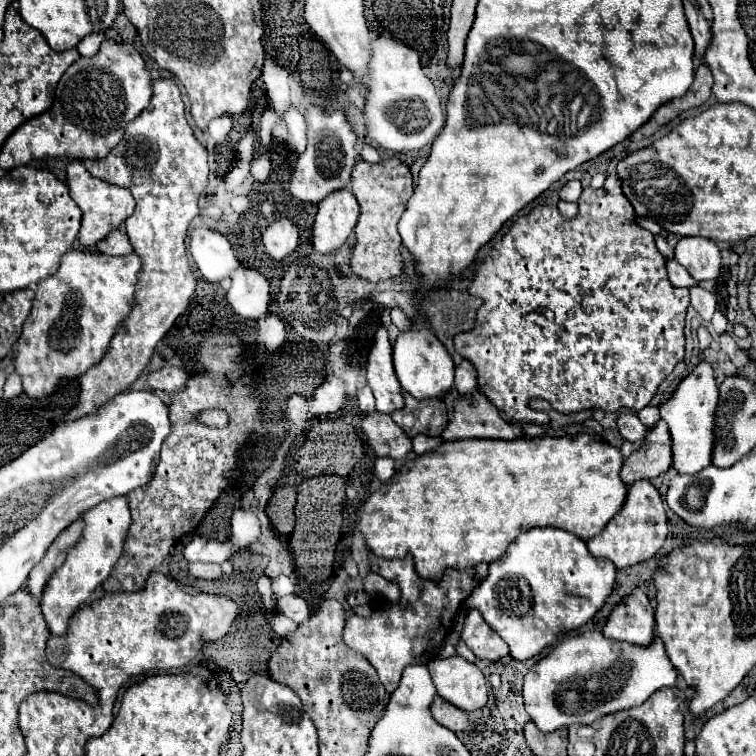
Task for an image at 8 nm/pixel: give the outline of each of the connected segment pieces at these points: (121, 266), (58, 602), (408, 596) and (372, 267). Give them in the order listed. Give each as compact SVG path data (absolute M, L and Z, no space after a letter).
M68 251L60 261L58 271L38 283L32 311L24 321L22 335L18 339L18 355L14 361L16 373L22 377L24 393L28 397L48 397L62 379L76 379L86 373L88 367L98 365L98 361L106 355L120 321L130 313L140 267L142 263L136 253L110 257L98 251Z
M126 497L102 501L84 515L84 531L80 541L68 549L66 561L62 563L64 567L58 567L58 571L54 571L52 579L46 583L42 593L42 613L52 635L64 635L68 629L68 621L78 609L78 605L84 603L90 597L90 593L100 583L106 581L112 567L120 559L128 527L130 527L130 509Z
M368 553L368 561L374 573L400 587L400 601L376 603L370 617L352 615L344 625L344 643L368 659L368 663L378 671L386 691L392 693L398 687L402 669L406 665L426 665L438 657L448 631L454 627L460 603L464 603L474 587L478 587L478 581L474 579L474 569L444 571L442 583L434 583L430 579L422 579L414 571L414 559L378 559L376 555Z
M392 157L390 163L366 163L358 159L354 171L352 171L352 181L350 181L350 191L356 195L362 213L356 223L356 245L350 255L350 271L358 279L378 283L386 281L392 277L400 277L404 273L404 263L400 255L402 239L398 235L398 219L406 209L408 199L412 197L414 185L412 185L412 173L410 167L400 161L398 157Z

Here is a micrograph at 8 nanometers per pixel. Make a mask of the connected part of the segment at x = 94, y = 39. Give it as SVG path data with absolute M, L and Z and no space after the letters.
M96 33L84 37L84 39L78 43L78 53L80 53L82 57L92 57L92 55L96 55L98 49L100 49L102 39L104 39L104 35L96 35Z

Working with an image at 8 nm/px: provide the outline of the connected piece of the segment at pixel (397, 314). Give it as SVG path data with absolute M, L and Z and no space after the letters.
M400 307L390 309L390 315L392 315L392 323L394 323L400 331L408 331L408 329L412 329L412 323L408 321L408 317L402 313Z

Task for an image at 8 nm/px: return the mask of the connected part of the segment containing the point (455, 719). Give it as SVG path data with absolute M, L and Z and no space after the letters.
M434 697L432 705L430 705L430 711L432 711L432 717L446 729L458 733L458 731L464 731L466 725L468 725L468 717L464 711L460 711L458 707L450 705L448 701L444 701L442 697Z

